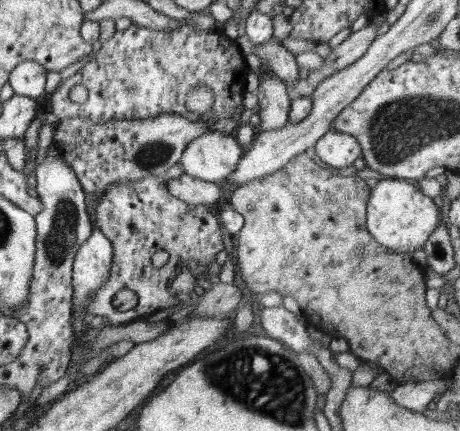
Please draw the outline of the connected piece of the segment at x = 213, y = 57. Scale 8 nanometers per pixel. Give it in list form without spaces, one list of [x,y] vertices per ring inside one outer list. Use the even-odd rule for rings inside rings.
[[[190,16],[180,22],[182,26],[171,30],[151,30],[136,24],[132,24],[123,31],[117,30],[111,39],[102,44],[93,61],[91,60],[76,74],[63,80],[61,87],[52,93],[50,105],[52,105],[53,115],[59,119],[78,115],[92,120],[94,124],[101,124],[110,120],[137,120],[155,118],[162,114],[176,114],[194,121],[198,118],[213,119],[210,123],[210,131],[235,134],[240,122],[231,115],[239,105],[247,106],[251,99],[246,91],[248,66],[240,52],[240,46],[237,40],[229,39],[224,29],[214,32],[204,30],[200,18],[196,16]],[[77,84],[84,85],[88,89],[88,98],[80,105],[68,98],[70,89]],[[196,86],[206,86],[215,93],[212,109],[202,116],[189,112],[185,106],[185,95]]]

